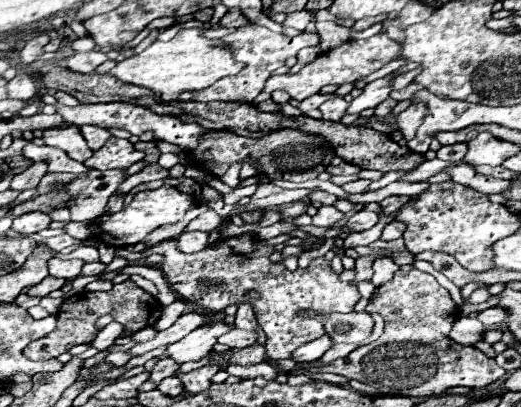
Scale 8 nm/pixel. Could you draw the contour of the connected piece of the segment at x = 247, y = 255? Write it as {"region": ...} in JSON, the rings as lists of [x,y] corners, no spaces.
{"region":[[[252,235],[222,239],[216,245],[194,255],[180,253],[176,249],[176,241],[164,241],[152,249],[146,249],[142,257],[162,253],[162,271],[168,283],[176,289],[176,293],[182,295],[182,299],[214,313],[222,311],[230,303],[246,301],[246,291],[258,291],[260,297],[252,303],[256,309],[256,319],[264,329],[266,339],[270,341],[270,347],[266,347],[266,355],[272,361],[290,359],[300,345],[324,333],[322,323],[314,319],[314,316],[308,315],[307,311],[350,313],[360,299],[360,293],[354,285],[340,281],[338,275],[332,271],[331,262],[323,257],[313,259],[306,271],[298,269],[292,273],[284,265],[270,261],[270,255],[274,251],[272,247],[256,247],[254,241],[256,237]]]}

